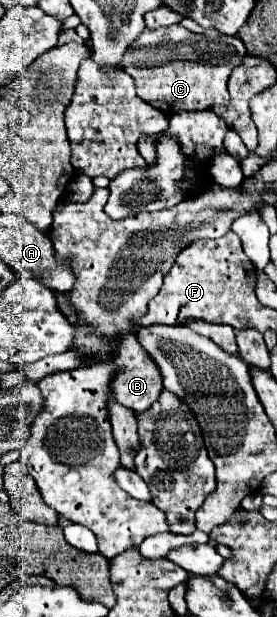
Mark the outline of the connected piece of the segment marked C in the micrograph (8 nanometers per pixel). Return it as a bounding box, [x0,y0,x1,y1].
[122,24,246,116]

